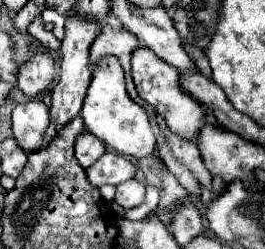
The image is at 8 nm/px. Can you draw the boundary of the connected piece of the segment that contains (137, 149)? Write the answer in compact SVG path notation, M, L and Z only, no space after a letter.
M112 56L104 58L100 64L94 66L94 76L80 114L84 118L86 130L98 136L102 142L106 142L112 150L134 158L144 158L156 152L158 144L150 126L150 118L146 110L128 96L126 84L124 84L124 72L116 58Z

